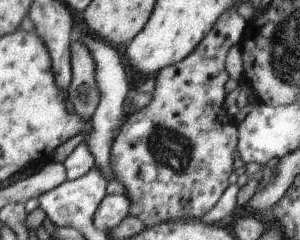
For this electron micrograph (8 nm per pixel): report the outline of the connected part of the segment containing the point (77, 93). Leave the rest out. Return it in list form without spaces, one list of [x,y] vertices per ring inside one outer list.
[[[74,35],[72,47],[73,81],[68,89],[74,111],[90,122],[100,102],[100,89],[95,77],[95,62],[90,49]]]

